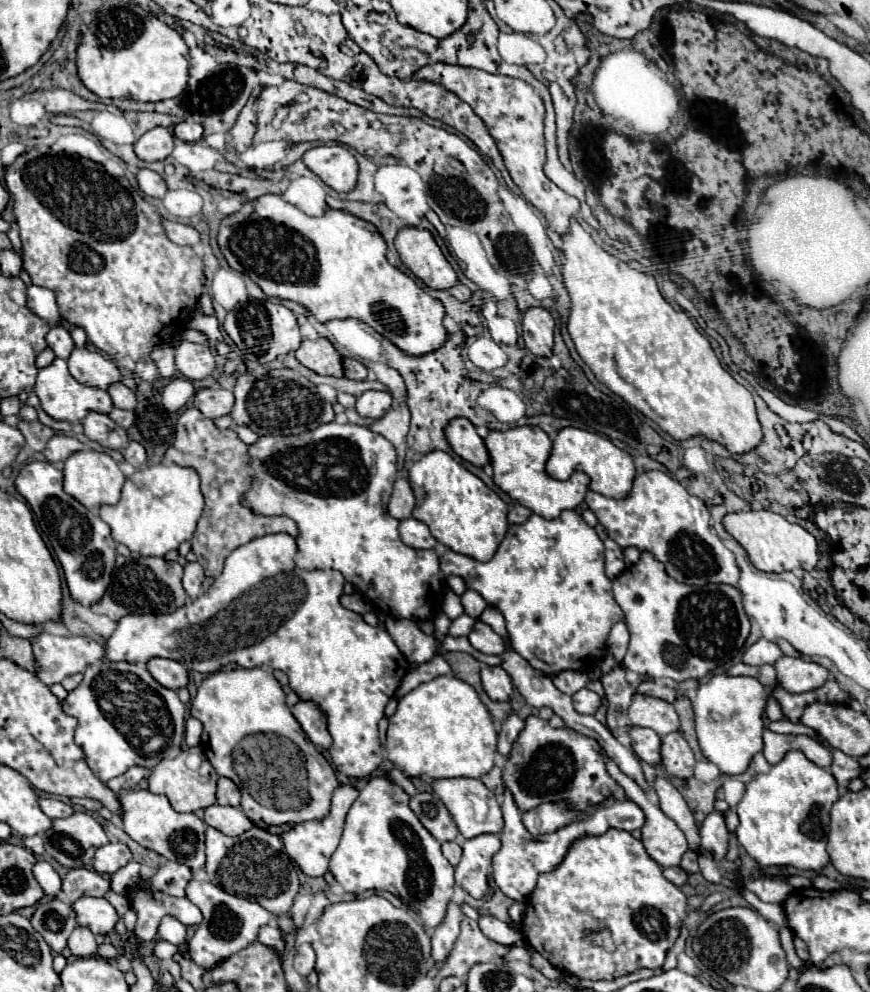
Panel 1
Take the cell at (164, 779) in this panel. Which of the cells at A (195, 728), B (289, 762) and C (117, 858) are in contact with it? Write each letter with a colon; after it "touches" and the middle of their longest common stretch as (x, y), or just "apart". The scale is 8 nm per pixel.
A: touches (192, 746)
B: touches (210, 761)
C: apart

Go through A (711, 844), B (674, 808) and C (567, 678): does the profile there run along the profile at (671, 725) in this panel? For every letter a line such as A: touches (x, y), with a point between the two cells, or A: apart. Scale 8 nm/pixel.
A: apart
B: apart
C: apart

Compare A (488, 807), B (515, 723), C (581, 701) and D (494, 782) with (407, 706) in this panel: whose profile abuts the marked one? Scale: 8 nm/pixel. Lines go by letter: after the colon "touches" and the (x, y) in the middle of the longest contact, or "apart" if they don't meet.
A: touches (455, 777)
B: touches (497, 742)
C: apart
D: touches (488, 771)

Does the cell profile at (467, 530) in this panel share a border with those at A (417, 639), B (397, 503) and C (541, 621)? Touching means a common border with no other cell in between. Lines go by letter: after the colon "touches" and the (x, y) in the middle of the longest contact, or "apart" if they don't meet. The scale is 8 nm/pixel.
A: apart
B: touches (413, 495)
C: touches (478, 559)

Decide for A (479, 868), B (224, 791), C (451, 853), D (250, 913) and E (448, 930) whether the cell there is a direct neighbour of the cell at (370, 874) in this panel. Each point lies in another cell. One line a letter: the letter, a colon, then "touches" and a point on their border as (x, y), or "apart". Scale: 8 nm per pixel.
A: touches (454, 875)
B: apart
C: touches (445, 856)
D: apart
E: touches (444, 915)

